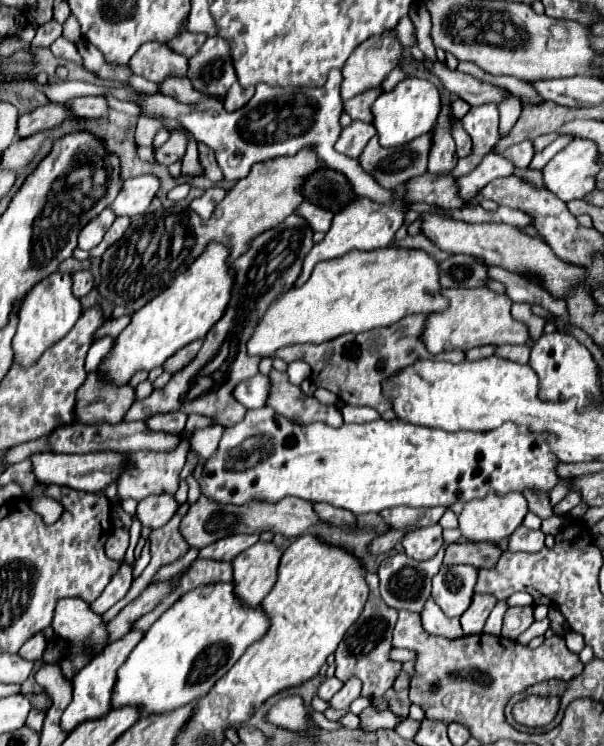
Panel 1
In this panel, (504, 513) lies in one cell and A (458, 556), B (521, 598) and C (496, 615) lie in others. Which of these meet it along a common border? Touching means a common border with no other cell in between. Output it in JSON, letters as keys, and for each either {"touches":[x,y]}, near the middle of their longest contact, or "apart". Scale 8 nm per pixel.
{"A":{"touches":[479,540]},"B":"apart","C":"apart"}

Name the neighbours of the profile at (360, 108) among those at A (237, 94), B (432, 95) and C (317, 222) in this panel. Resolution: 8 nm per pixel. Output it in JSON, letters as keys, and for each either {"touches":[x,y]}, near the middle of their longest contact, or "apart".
{"A":"apart","B":{"touches":[371,106]},"C":"apart"}

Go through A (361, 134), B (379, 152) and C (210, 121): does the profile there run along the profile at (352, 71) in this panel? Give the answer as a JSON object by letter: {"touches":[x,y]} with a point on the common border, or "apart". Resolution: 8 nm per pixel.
{"A":"apart","B":"apart","C":{"touches":[340,85]}}

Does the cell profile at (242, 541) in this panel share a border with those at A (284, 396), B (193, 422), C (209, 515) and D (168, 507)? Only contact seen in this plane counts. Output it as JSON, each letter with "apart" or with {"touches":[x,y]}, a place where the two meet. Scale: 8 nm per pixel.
{"A":"apart","B":"apart","C":{"touches":[229,535]},"D":"apart"}

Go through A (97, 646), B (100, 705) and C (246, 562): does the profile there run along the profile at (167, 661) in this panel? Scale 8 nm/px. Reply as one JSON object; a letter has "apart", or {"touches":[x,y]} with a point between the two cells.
{"A":"apart","B":{"touches":[120,667]},"C":{"touches":[239,601]}}

